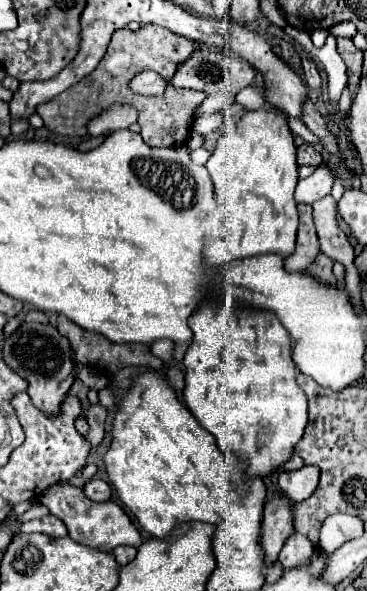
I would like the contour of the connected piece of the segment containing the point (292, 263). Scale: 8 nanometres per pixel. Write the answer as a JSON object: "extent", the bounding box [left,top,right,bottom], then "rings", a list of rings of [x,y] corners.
{"extent":[284,204,320,272],"rings":[[[298,204],[300,212],[300,228],[298,228],[298,240],[296,240],[296,252],[284,260],[284,268],[288,272],[302,272],[306,270],[314,260],[316,254],[320,254],[318,248],[318,236],[312,220],[312,206]]]}

